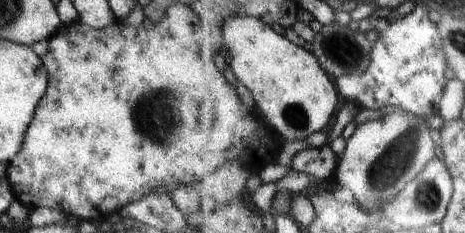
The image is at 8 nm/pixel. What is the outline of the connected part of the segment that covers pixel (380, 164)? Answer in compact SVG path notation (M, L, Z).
M411 112L389 113L382 118L359 124L347 142L336 177L345 188L352 191L358 204L367 213L379 213L383 209L383 201L397 199L437 157L435 141L431 138L433 129L426 120Z

